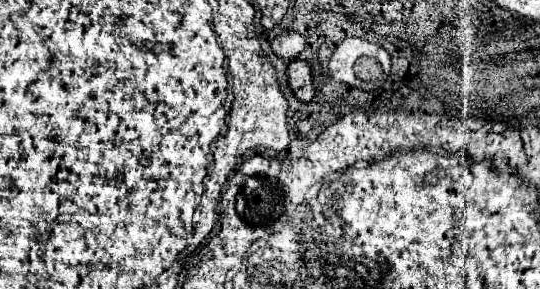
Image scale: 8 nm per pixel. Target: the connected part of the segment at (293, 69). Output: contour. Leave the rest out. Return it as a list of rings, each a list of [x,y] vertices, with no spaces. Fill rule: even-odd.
[[[293,60],[289,64],[289,88],[293,90],[293,94],[303,100],[309,102],[315,96],[315,86],[313,86],[313,76],[311,76],[311,66],[305,60]]]

